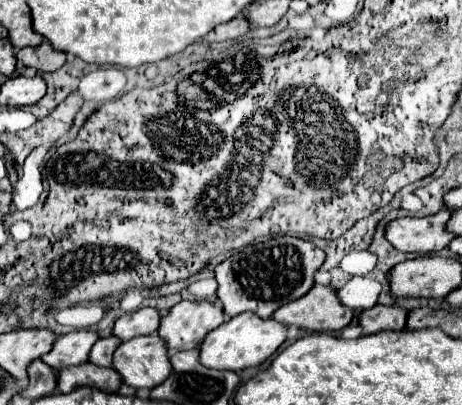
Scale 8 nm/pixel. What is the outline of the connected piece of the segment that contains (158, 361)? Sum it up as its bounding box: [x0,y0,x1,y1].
[113,333,171,389]

